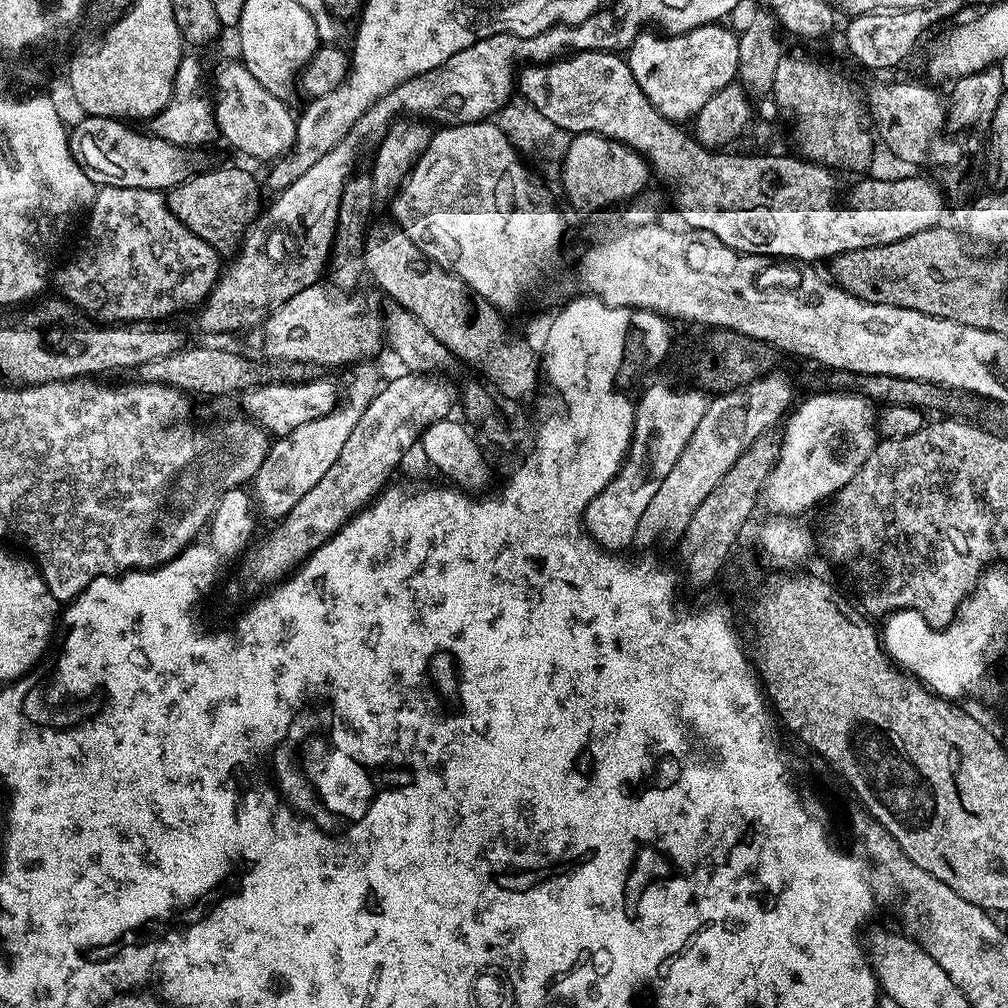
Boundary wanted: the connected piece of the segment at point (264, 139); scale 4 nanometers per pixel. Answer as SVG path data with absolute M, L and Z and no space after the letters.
M233 58L218 65L212 76L212 84L217 88L214 113L223 142L225 140L230 147L256 160L267 162L275 161L285 152L292 151L292 143L296 140L297 117L294 112L292 116L281 97L270 94L270 90L266 90L262 82L250 74L250 70L246 70L244 63Z

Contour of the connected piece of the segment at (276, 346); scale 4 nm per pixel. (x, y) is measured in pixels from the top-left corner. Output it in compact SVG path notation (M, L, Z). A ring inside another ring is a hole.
M317 282L306 290L298 290L294 298L286 298L282 306L263 317L258 331L265 361L317 364L321 370L328 370L372 358L380 347L385 347L385 329L379 319L376 321L368 313L360 312L359 302L351 300L349 293L322 285Z

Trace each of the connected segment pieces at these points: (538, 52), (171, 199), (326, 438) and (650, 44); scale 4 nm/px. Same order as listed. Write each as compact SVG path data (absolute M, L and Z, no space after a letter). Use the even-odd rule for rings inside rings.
M592 21L576 25L559 24L534 36L511 35L509 32L484 38L465 50L460 50L432 71L407 79L374 102L352 128L368 128L372 124L372 139L379 143L388 133L393 120L402 115L422 119L441 127L481 123L499 113L511 101L515 91L514 75L521 64L548 64L573 52L594 52Z
M224 166L208 172L199 171L167 193L168 208L192 233L198 234L223 259L230 260L239 252L243 235L259 216L258 184L253 174L240 166Z
M372 362L357 363L351 371L353 372L348 376L348 389L344 388L342 392L342 402L330 414L307 422L304 426L271 441L265 461L250 481L250 495L255 507L259 515L264 515L269 522L283 519L297 505L298 500L308 490L313 489L320 478L325 477L326 470L337 461L342 445L357 425L358 418L362 417L363 411L370 406L371 400L381 387L382 379L376 374Z
M723 23L698 25L686 33L665 35L641 31L626 49L626 59L634 82L642 86L642 94L650 98L654 110L673 122L691 121L722 90L722 86L733 83L739 70L739 35Z

